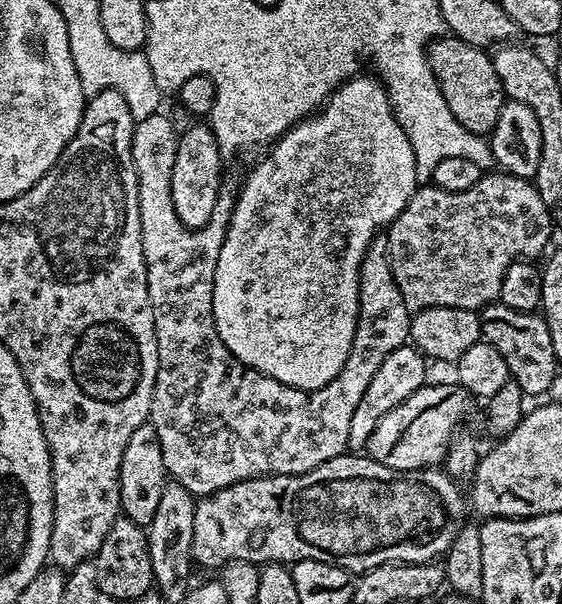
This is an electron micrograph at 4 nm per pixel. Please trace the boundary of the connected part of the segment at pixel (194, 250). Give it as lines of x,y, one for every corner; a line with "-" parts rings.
164,113
141,119
132,128
132,160
138,177
142,253
146,261
146,281
158,341
158,373
154,381
150,422
158,433
164,469
171,482
186,485
192,495
203,497
212,495
218,489
226,489
238,481
257,479
263,475
301,475
345,454
349,450
350,421
354,418
354,409
358,409
358,401
362,401
362,393
366,393
366,388
370,386
374,373
378,373
382,361
386,361
386,357
390,357
394,349
409,342
410,312
394,281
387,238
377,237
368,246
368,252
360,266
360,316
352,352
334,381
330,381
322,389
303,391
282,385
282,381
274,381
274,377
246,369
244,364
235,362
222,337
218,337
212,312
212,294
214,269
218,265
222,241
228,232
237,192
224,185
220,188
220,196
217,197
213,215
206,226
194,229
184,227
171,201
171,174
177,138
174,125

